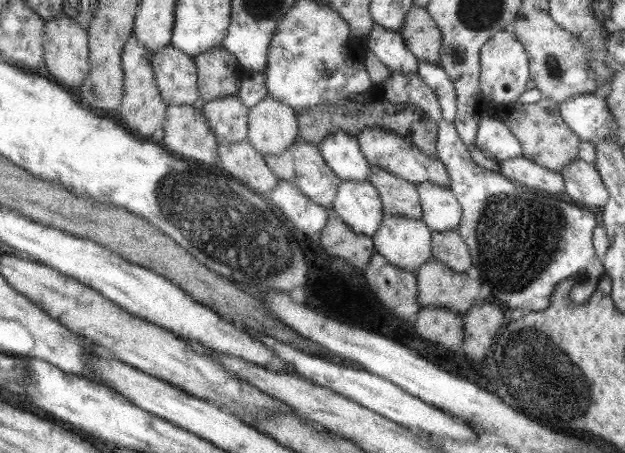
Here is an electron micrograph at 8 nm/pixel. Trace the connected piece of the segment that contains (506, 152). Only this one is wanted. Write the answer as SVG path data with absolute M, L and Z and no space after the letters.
M488 115L479 121L475 146L499 164L523 155L520 142L508 126Z

